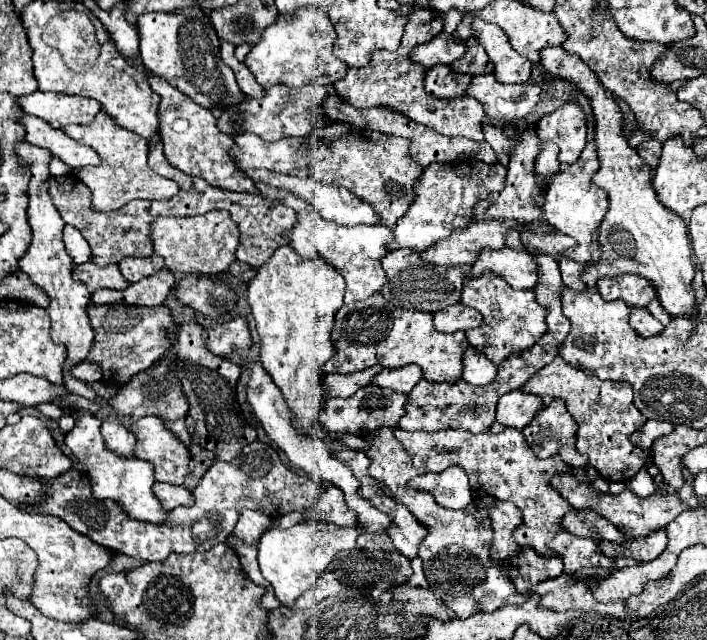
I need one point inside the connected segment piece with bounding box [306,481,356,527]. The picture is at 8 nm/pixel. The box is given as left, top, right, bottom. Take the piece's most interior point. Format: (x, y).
(330, 506)

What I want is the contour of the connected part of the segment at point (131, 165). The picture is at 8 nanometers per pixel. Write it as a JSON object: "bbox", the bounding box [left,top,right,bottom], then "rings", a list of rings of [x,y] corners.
{"bbox":[62,111,180,211],"rings":[[[102,111],[94,117],[92,123],[68,125],[62,131],[68,137],[92,147],[102,159],[98,167],[80,167],[74,171],[78,181],[82,181],[92,191],[94,211],[114,211],[124,207],[132,199],[168,199],[180,191],[180,187],[174,181],[160,177],[148,167],[148,141],[138,133],[132,133],[124,127],[116,127],[116,123],[112,123],[112,119],[108,119],[108,115],[104,115]]]}

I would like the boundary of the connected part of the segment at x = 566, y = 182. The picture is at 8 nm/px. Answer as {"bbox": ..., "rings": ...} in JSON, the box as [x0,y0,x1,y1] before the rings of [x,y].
{"bbox":[544,141,608,263],"rings":[[[588,141],[580,159],[572,165],[560,165],[558,175],[554,177],[554,181],[550,181],[550,187],[546,191],[546,201],[544,201],[544,217],[548,223],[554,223],[560,231],[564,233],[574,233],[578,245],[570,251],[566,251],[564,255],[570,257],[576,263],[586,263],[590,261],[590,243],[592,243],[592,235],[600,225],[600,219],[604,217],[604,211],[608,209],[608,199],[604,195],[604,191],[600,191],[598,187],[594,187],[590,183],[592,173],[598,167],[598,159],[596,159],[596,149],[594,149],[594,141]]]}

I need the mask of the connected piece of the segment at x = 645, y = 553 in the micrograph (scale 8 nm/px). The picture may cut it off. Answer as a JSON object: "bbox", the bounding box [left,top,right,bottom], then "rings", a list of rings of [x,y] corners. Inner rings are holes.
{"bbox":[596,529,668,561],"rings":[[[658,529],[646,537],[628,537],[624,535],[624,543],[612,543],[608,539],[596,537],[600,551],[608,557],[632,557],[638,561],[652,561],[656,559],[668,545],[666,529]]]}

